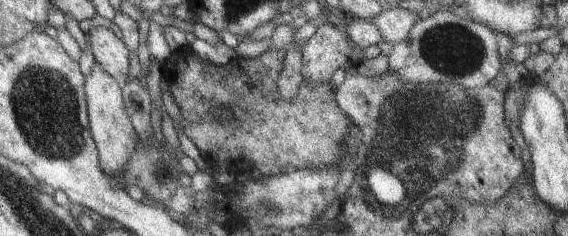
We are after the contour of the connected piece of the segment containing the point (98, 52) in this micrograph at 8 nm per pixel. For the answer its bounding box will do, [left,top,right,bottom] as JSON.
[89,27,129,87]

